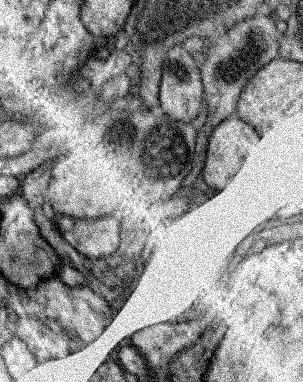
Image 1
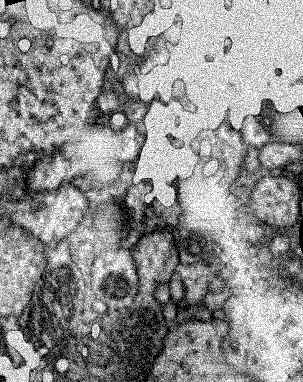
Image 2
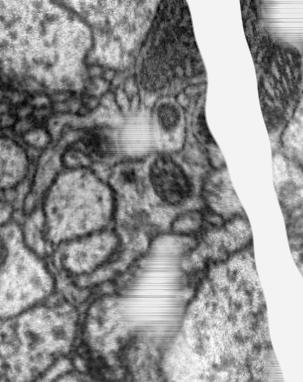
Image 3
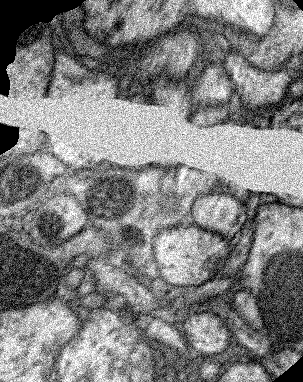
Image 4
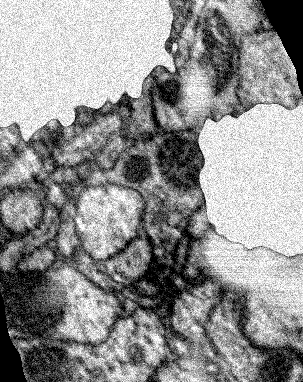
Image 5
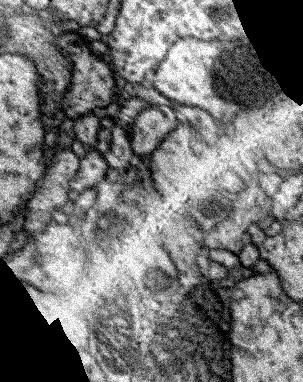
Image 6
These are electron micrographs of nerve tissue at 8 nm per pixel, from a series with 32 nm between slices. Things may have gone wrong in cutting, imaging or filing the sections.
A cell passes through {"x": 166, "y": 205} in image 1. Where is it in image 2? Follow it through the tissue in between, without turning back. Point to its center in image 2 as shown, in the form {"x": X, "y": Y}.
{"x": 125, "y": 146}

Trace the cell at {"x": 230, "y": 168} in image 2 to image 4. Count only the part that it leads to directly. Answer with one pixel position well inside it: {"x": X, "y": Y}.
{"x": 241, "y": 247}

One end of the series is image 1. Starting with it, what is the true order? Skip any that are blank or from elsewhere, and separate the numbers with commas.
1, 5, 4, 6, 3, 2

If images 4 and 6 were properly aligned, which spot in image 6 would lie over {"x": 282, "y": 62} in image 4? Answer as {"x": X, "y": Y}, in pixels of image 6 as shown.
{"x": 63, "y": 57}

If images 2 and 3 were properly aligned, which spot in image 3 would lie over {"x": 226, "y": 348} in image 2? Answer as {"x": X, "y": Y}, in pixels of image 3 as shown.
{"x": 88, "y": 39}

